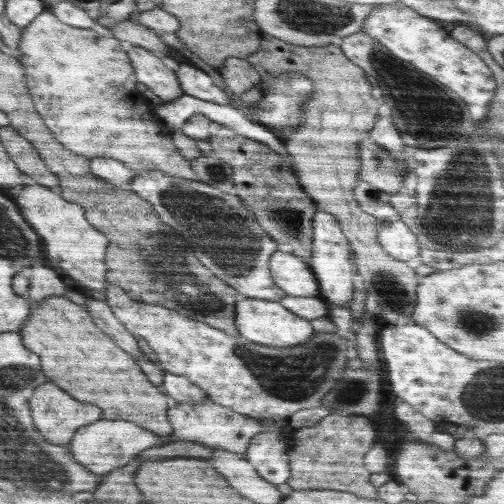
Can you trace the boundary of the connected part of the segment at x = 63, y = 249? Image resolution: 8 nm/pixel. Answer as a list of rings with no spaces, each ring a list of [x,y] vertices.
[[[38,183],[24,185],[15,191],[14,201],[23,218],[38,233],[39,238],[44,240],[46,254],[54,262],[54,266],[62,268],[61,273],[70,276],[82,287],[105,293],[108,282],[104,280],[104,252],[108,246],[108,238],[84,220],[85,210],[82,210],[78,203],[71,203],[62,198],[59,191]]]

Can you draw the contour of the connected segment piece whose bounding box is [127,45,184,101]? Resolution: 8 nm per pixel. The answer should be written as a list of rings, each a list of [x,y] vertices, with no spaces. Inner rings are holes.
[[[133,45],[127,55],[135,70],[137,82],[145,84],[163,101],[184,94],[176,73],[164,65],[162,57],[138,45]]]

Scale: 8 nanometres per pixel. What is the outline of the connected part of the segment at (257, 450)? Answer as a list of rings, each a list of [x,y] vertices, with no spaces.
[[[283,430],[262,431],[250,440],[247,455],[256,472],[270,484],[284,484],[291,470],[286,452],[288,434]]]

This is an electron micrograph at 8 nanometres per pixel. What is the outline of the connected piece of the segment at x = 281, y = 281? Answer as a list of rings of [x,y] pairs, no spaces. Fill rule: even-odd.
[[[276,251],[269,260],[272,280],[287,295],[319,296],[319,284],[311,268],[300,257]]]

